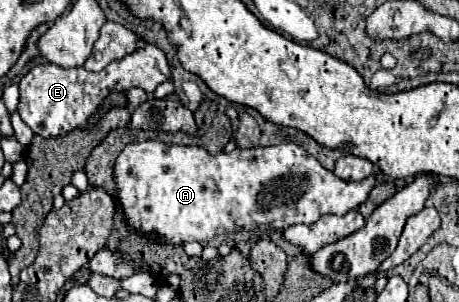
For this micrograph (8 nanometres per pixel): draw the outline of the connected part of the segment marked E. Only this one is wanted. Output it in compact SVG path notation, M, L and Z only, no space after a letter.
M143 44L133 54L127 54L121 60L113 60L101 72L89 72L81 68L61 68L57 64L39 64L31 68L19 82L19 116L33 130L33 134L41 134L43 138L63 136L75 128L81 128L93 110L113 92L127 92L131 88L143 88L151 94L161 82L169 80L169 64L165 54L153 46Z

